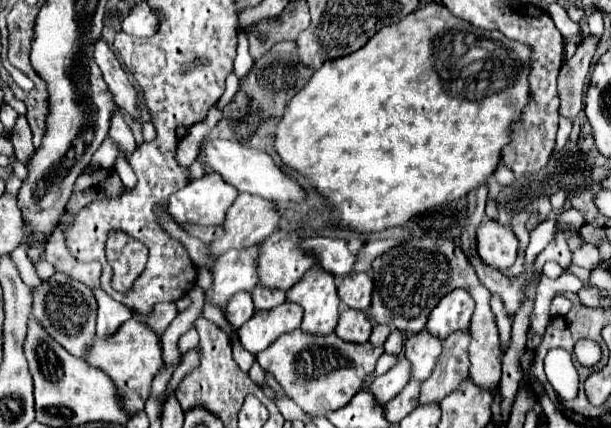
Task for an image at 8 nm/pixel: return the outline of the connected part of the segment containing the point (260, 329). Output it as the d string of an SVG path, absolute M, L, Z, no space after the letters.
M285 301L283 305L269 309L269 311L257 311L245 325L237 329L239 341L243 347L257 355L259 351L267 349L279 335L293 331L301 325L303 309L295 303Z

